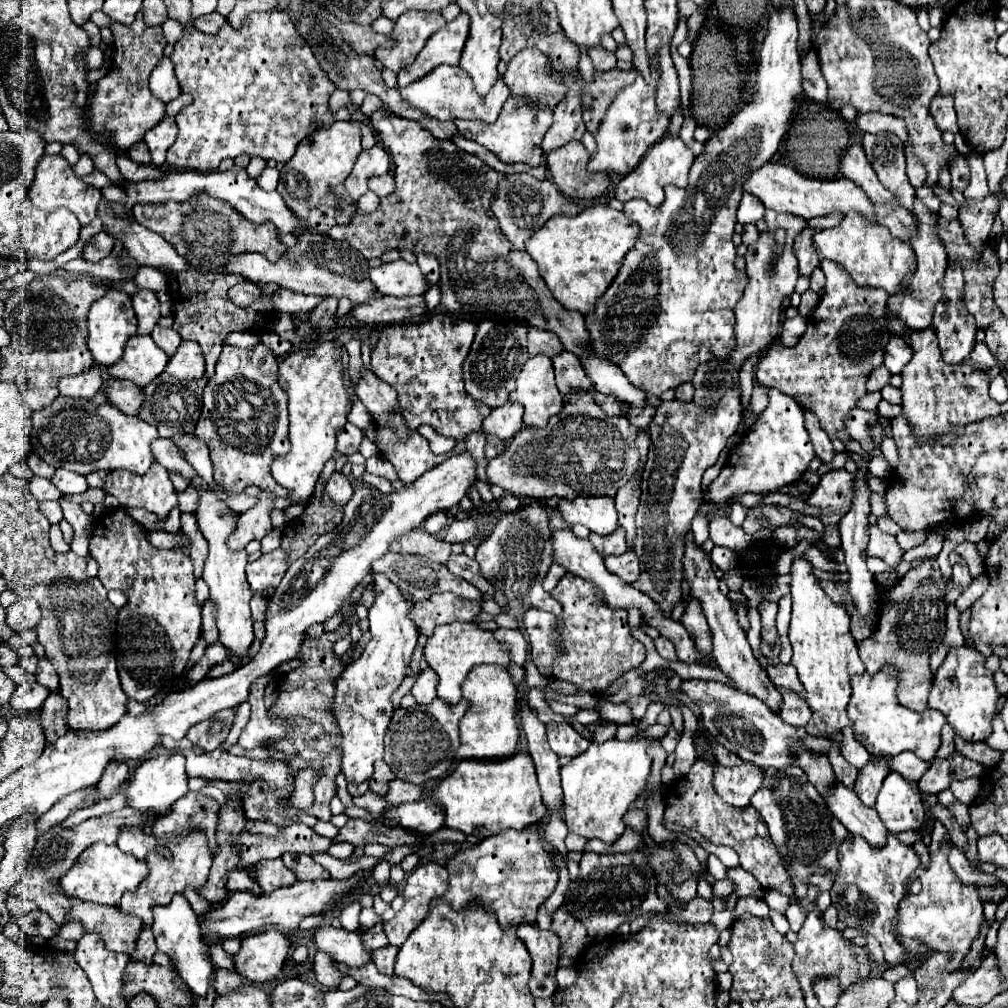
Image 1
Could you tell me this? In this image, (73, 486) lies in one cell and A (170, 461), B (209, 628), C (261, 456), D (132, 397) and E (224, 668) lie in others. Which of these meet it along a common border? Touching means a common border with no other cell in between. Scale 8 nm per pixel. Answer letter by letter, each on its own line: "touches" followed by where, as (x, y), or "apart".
A: apart
B: apart
C: apart
D: apart
E: apart

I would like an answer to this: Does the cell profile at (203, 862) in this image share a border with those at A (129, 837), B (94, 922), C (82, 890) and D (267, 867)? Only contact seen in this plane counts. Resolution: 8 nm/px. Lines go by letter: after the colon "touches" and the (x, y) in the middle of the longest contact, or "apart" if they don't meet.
A: touches (150, 852)
B: touches (131, 913)
C: touches (138, 884)
D: apart

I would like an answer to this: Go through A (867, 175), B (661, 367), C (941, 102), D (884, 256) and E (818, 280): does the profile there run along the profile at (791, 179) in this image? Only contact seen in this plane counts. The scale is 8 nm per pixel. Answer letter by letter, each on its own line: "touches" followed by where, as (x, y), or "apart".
A: touches (858, 186)
B: touches (751, 173)
C: apart
D: touches (860, 213)
E: apart

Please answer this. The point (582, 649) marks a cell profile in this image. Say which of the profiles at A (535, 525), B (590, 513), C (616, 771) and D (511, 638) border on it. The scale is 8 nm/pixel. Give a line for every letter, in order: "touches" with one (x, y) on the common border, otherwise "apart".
A: touches (546, 610)
B: apart
C: apart
D: touches (527, 642)

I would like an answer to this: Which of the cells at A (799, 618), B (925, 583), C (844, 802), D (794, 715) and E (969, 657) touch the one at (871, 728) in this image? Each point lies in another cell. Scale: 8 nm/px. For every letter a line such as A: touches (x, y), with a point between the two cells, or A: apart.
A: touches (850, 697)
B: touches (896, 687)
C: apart
D: apart
E: touches (939, 711)

